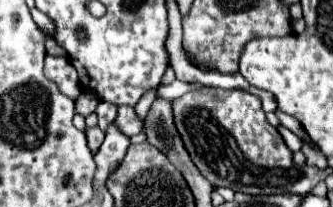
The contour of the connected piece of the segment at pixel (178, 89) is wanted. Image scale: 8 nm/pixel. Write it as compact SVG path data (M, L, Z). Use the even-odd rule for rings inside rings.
M174 81L174 83L170 83L170 85L158 85L158 89L156 89L156 97L158 99L168 99L168 101L172 101L172 99L176 99L176 97L180 97L180 95L184 95L184 93L188 93L188 91L196 91L196 89L202 89L204 85L200 85L200 83L184 83L184 81Z

